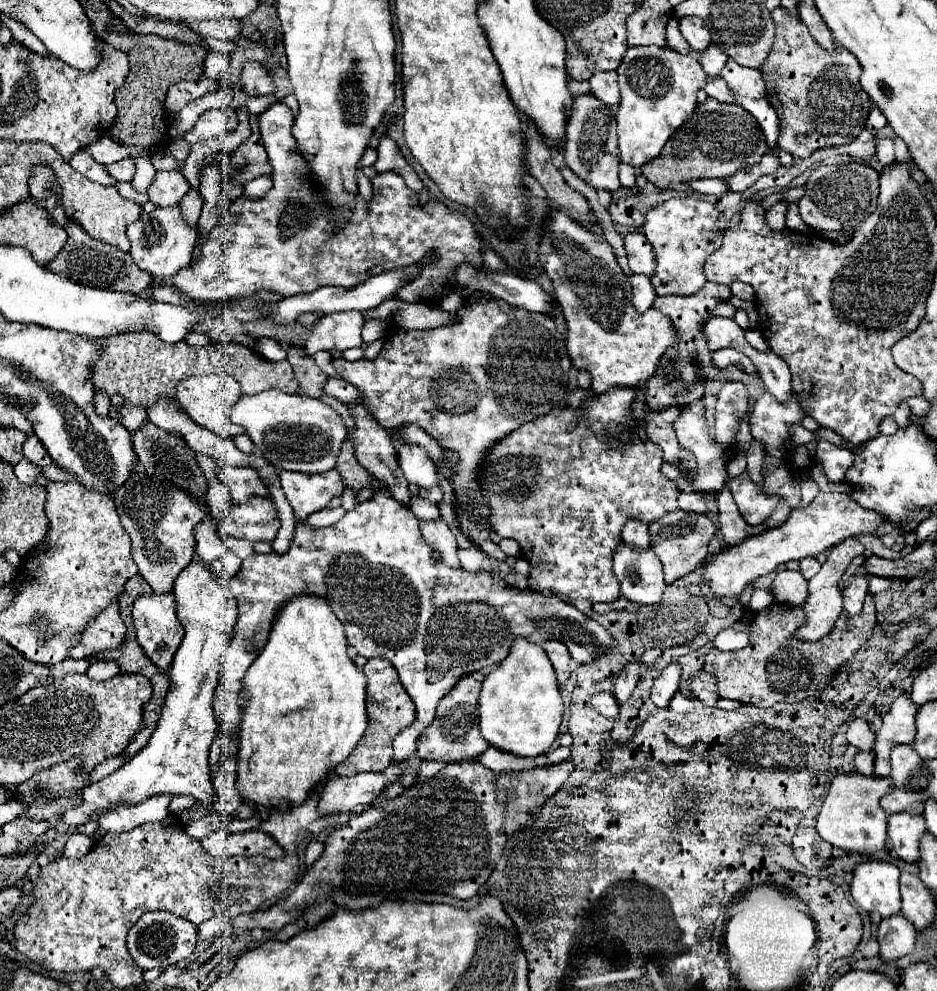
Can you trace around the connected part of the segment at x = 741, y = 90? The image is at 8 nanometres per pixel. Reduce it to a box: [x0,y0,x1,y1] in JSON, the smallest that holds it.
[718,58,766,98]

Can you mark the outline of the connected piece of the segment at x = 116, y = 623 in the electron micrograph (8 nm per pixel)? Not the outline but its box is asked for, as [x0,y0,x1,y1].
[68,602,126,658]

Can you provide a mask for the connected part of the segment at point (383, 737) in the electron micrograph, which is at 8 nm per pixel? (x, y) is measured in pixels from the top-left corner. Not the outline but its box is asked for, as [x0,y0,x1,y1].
[336,658,416,776]

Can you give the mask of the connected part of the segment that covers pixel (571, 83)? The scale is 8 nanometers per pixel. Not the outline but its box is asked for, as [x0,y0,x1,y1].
[568,78,592,98]

